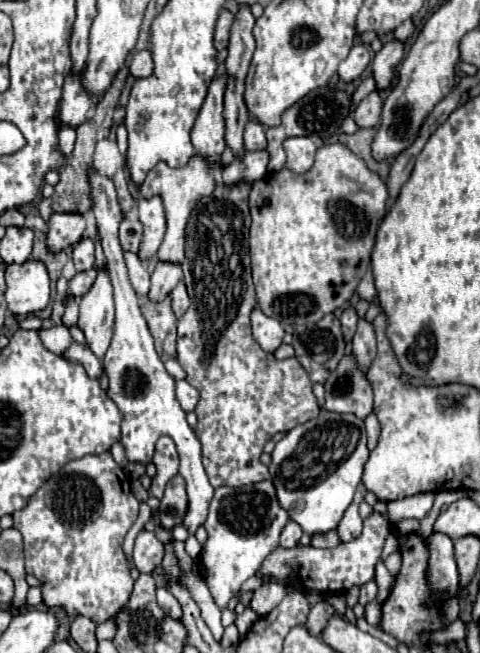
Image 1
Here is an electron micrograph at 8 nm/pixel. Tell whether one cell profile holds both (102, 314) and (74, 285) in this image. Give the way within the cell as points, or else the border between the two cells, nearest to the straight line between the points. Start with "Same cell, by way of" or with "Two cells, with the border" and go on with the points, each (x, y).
Two cells, with the border (80, 299), (93, 287), (93, 284), (97, 279), (98, 269)

